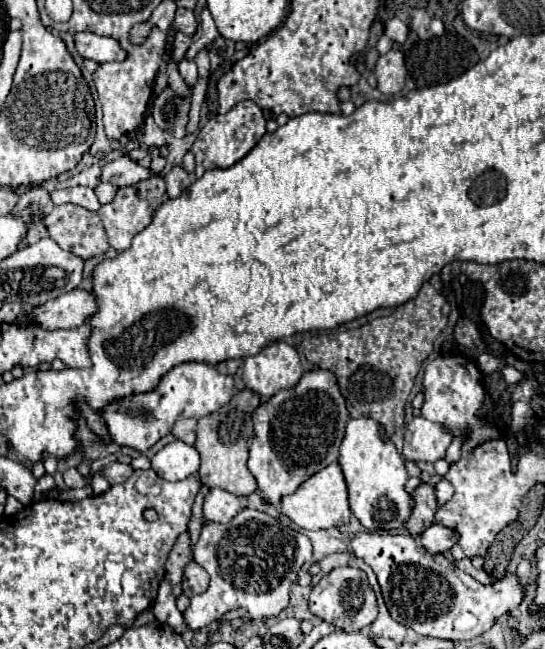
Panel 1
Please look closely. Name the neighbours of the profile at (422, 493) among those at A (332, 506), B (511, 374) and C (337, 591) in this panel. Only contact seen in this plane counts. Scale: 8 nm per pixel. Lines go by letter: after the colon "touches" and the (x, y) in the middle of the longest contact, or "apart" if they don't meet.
A: apart
B: apart
C: apart

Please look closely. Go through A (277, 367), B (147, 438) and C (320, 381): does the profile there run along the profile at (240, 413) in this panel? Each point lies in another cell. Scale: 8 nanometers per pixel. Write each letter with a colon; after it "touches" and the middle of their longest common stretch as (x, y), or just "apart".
A: touches (254, 391)
B: touches (219, 407)
C: touches (249, 445)

